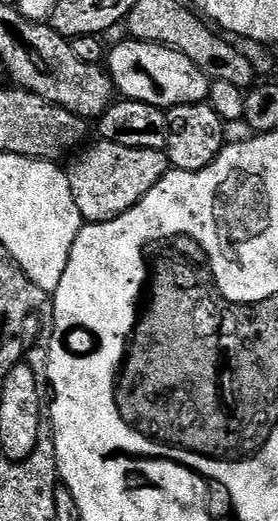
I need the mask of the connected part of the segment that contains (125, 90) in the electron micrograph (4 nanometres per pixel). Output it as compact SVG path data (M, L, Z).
M125 39L108 53L108 72L115 90L127 101L139 101L168 110L173 105L200 105L210 96L209 77L180 51L157 45L154 41Z

